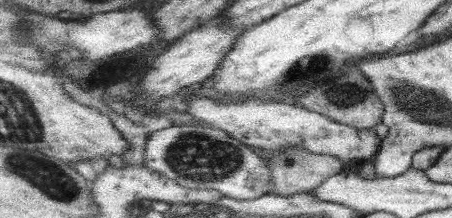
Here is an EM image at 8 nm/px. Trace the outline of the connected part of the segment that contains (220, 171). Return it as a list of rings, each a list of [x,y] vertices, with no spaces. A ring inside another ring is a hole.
[[[172,125],[152,132],[147,142],[144,165],[161,172],[186,188],[212,189],[236,200],[254,200],[272,193],[274,189],[273,172],[263,154],[256,154],[247,144],[215,127]]]

